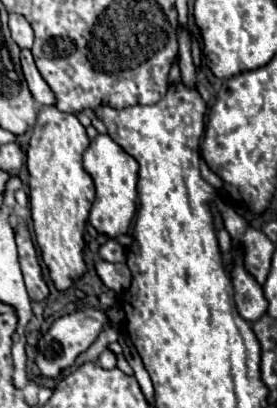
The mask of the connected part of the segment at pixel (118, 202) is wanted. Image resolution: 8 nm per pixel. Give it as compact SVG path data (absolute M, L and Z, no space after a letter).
M97 135L83 153L83 169L91 175L97 191L87 221L97 233L111 239L127 233L137 211L137 161L127 155L109 135Z

